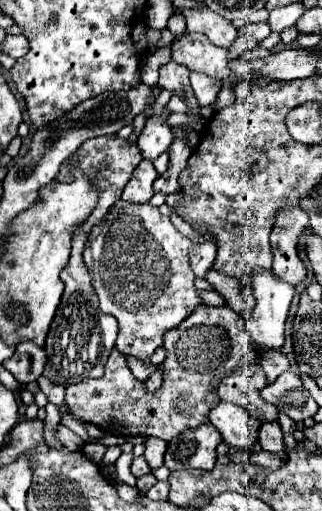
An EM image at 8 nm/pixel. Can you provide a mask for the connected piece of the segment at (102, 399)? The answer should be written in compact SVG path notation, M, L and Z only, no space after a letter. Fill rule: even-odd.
M202 306L196 314L190 314L188 320L176 326L176 330L170 330L164 336L164 346L168 356L160 366L164 372L164 384L160 390L144 390L142 382L130 372L126 358L112 350L102 378L78 382L66 388L70 412L80 420L98 426L106 434L156 436L170 442L186 428L196 428L208 422L210 408L220 402L216 394L220 378L238 366L242 356L254 350L246 318L230 306Z

